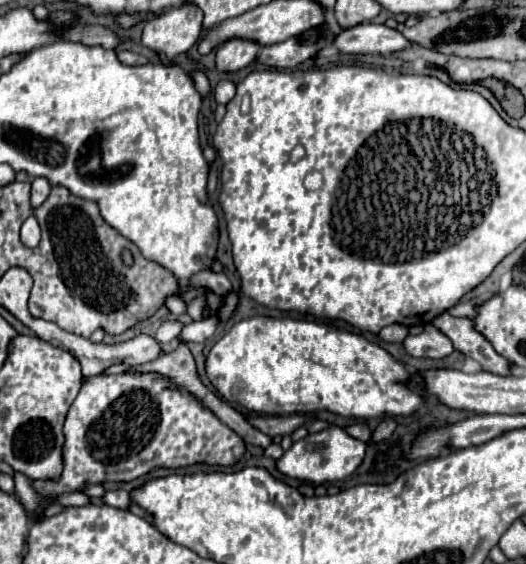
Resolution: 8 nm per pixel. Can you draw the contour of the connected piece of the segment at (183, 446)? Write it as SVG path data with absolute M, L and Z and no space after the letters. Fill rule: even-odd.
M97 374L85 378L79 396L65 418L63 470L59 478L31 480L39 496L33 520L43 520L47 506L59 496L81 492L87 484L131 482L157 468L185 468L193 464L235 466L247 446L195 394L173 386L159 374Z

